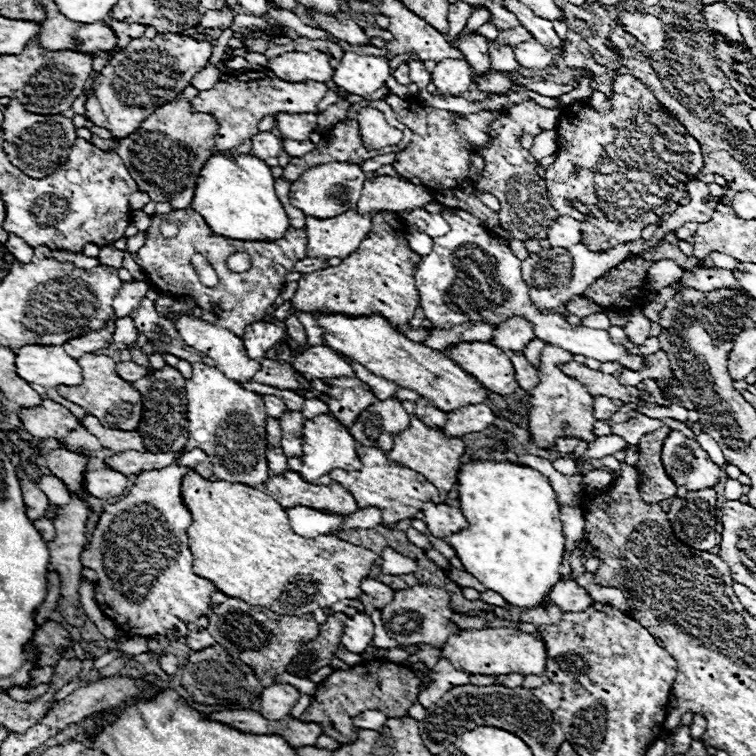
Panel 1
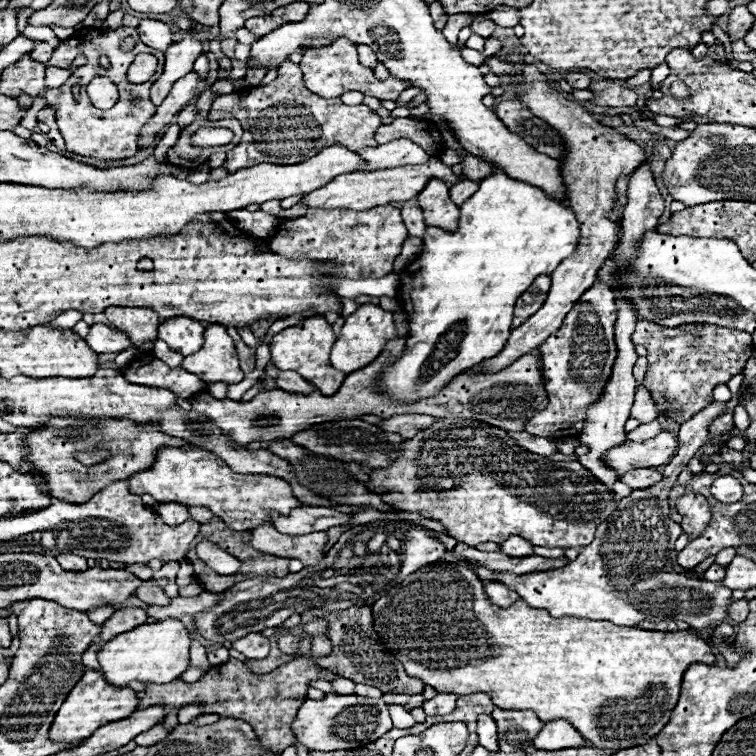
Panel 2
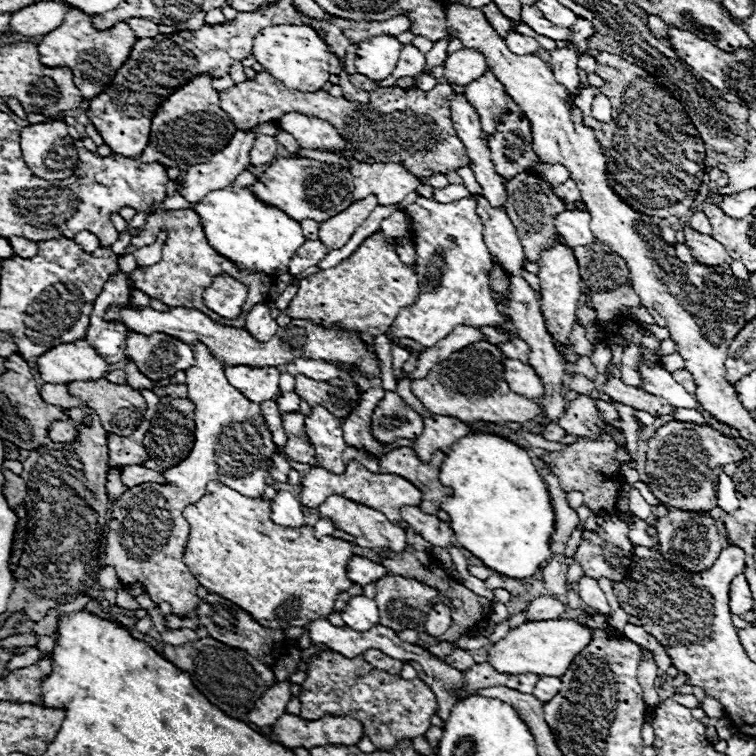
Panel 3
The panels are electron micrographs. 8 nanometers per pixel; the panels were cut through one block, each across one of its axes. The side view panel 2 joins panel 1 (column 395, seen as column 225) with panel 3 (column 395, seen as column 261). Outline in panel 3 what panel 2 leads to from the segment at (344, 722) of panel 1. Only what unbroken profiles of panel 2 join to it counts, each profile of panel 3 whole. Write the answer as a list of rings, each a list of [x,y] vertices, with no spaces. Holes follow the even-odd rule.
[[[320,652],[318,658],[314,658],[308,664],[306,670],[306,680],[300,684],[300,702],[302,702],[302,710],[300,716],[304,720],[318,720],[322,716],[348,716],[354,718],[358,722],[362,722],[364,726],[364,736],[368,736],[376,748],[388,750],[394,748],[396,742],[400,738],[416,738],[426,734],[426,730],[432,726],[430,724],[430,716],[436,714],[436,696],[432,694],[432,690],[424,684],[424,680],[420,678],[412,678],[412,680],[404,680],[398,674],[388,674],[382,670],[372,668],[362,656],[356,658],[346,658],[338,652]]]

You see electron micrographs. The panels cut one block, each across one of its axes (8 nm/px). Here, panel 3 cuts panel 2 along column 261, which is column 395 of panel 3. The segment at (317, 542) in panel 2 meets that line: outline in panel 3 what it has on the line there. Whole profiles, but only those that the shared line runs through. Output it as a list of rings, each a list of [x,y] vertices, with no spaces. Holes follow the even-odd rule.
[[[334,494],[334,496],[326,498],[326,502],[322,502],[322,506],[318,506],[318,512],[320,512],[320,518],[330,518],[338,530],[352,534],[358,540],[370,542],[370,544],[358,544],[362,548],[376,548],[378,546],[378,548],[390,548],[394,552],[402,552],[406,548],[406,530],[394,526],[382,512],[372,510],[364,504],[358,504],[358,502],[352,502],[348,498]]]

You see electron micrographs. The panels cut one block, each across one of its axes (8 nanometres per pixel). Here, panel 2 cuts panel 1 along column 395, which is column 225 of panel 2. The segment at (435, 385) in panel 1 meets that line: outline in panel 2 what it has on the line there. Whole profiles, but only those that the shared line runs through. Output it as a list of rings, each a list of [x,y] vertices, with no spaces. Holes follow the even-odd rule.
[[[220,324],[206,326],[202,350],[186,356],[182,368],[186,368],[192,374],[198,374],[198,378],[208,384],[212,382],[238,384],[244,378],[244,372],[240,370],[238,364],[234,340]]]

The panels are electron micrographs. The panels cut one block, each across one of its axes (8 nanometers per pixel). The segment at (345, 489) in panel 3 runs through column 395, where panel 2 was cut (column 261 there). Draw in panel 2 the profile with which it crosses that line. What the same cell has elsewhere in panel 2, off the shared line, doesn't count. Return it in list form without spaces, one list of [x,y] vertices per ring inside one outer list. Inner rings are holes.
[[[162,448],[156,456],[156,462],[150,470],[138,472],[128,478],[130,490],[134,494],[152,494],[158,502],[180,502],[186,506],[208,506],[218,518],[226,522],[226,526],[232,526],[232,530],[252,530],[254,526],[260,526],[262,522],[270,522],[270,514],[288,514],[288,510],[294,510],[296,506],[302,506],[292,494],[292,488],[286,480],[276,476],[264,476],[264,474],[236,474],[232,472],[222,458],[218,458],[214,452],[208,450],[184,450],[184,448]]]

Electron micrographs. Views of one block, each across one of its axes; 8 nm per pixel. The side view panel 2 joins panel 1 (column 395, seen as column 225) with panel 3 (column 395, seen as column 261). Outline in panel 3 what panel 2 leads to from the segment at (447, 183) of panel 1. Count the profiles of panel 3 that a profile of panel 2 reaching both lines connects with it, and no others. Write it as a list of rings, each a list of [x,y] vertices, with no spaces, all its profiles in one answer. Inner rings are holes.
[[[260,72],[256,74],[254,80],[240,82],[228,90],[220,92],[220,106],[230,114],[230,120],[238,130],[252,130],[254,126],[262,122],[278,122],[278,118],[286,112],[300,112],[306,116],[316,116],[320,120],[330,122],[338,134],[346,140],[346,148],[352,150],[352,156],[358,162],[398,162],[400,166],[406,166],[416,178],[428,178],[434,174],[446,174],[450,170],[458,170],[462,166],[470,164],[470,158],[466,156],[466,148],[462,140],[454,132],[454,122],[450,118],[450,98],[454,96],[454,90],[450,84],[436,84],[430,92],[422,92],[416,86],[412,88],[380,88],[378,92],[370,92],[370,102],[368,104],[358,104],[358,102],[348,102],[342,96],[334,98],[328,92],[298,92],[286,88],[282,82],[278,82],[272,74]]]

